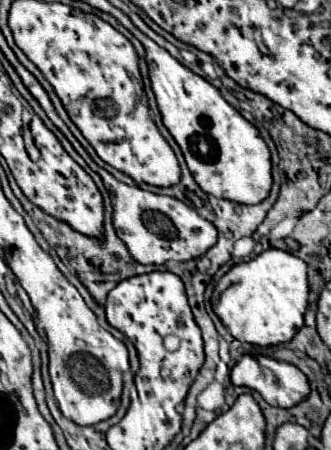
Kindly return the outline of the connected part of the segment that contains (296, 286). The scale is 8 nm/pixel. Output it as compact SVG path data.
M267 249L257 257L233 265L217 283L213 291L213 311L237 341L253 345L277 345L291 341L303 325L307 311L307 265L299 257Z

